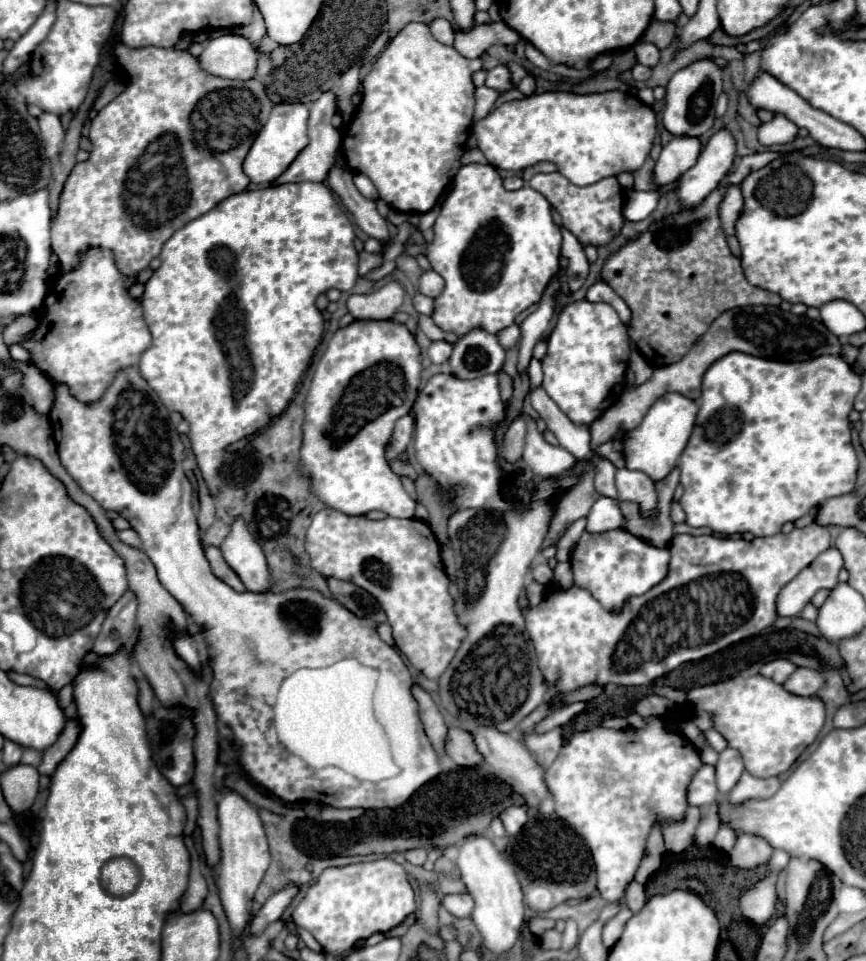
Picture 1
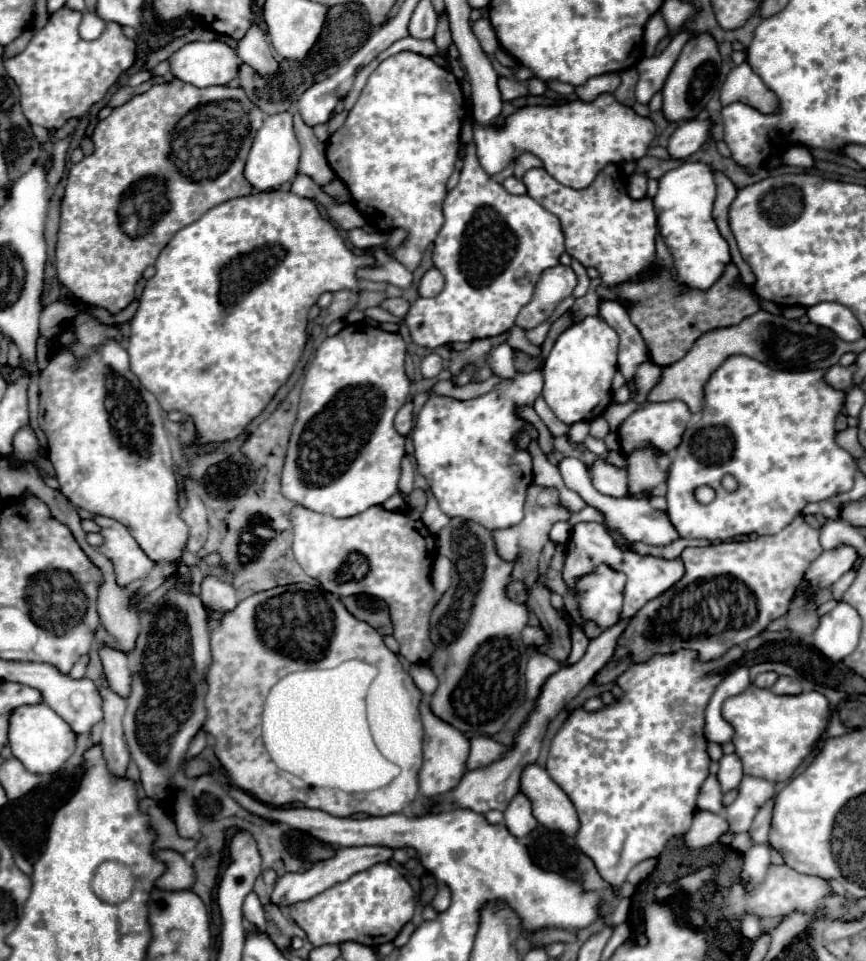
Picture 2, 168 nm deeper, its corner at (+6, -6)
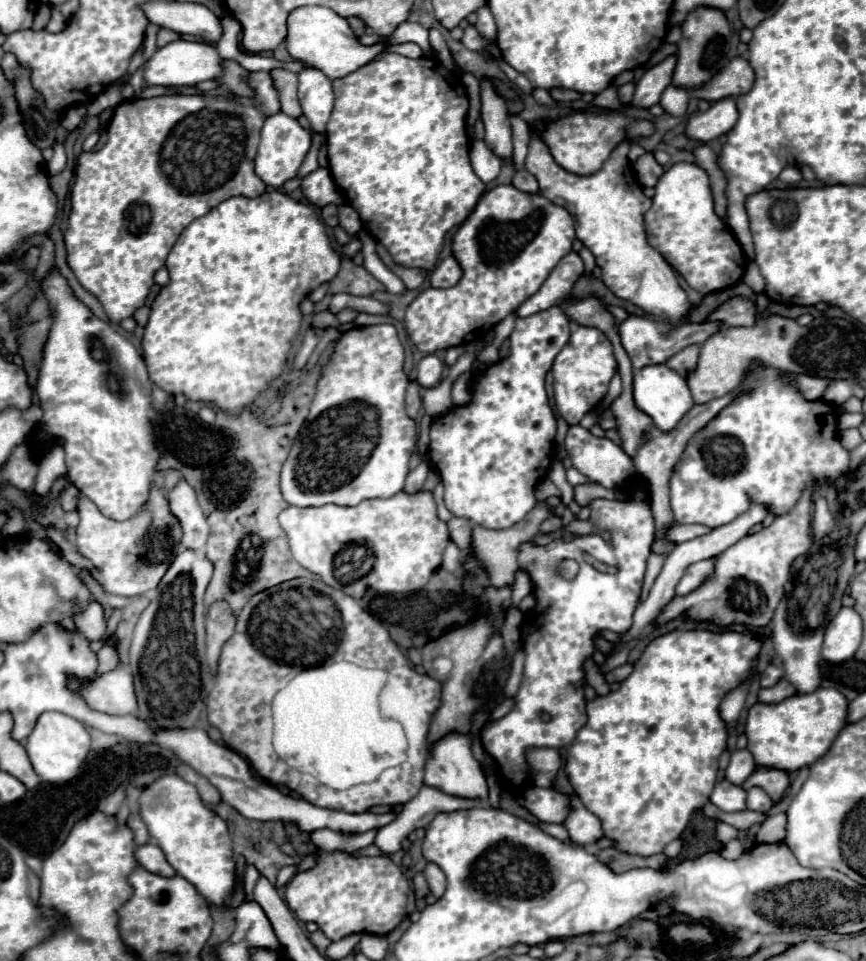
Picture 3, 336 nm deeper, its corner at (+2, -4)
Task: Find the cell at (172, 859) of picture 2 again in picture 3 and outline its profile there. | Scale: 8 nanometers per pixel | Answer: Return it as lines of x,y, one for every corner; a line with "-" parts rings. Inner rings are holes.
147,843
147,845
137,847
135,857
137,857
137,861
139,861
141,867
145,867
147,871
151,871
155,875
161,875
161,877
175,877
177,875
175,869
165,859
165,853
157,845

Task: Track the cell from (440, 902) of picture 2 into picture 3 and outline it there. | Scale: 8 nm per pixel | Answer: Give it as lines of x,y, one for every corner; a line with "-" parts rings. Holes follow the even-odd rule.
427,863
427,867
425,867
425,877
427,877
427,883
429,883
429,887
431,887
431,893
439,899
439,897
443,897
443,893
445,893
445,887
447,887
447,879
445,879
445,873
435,865
435,863

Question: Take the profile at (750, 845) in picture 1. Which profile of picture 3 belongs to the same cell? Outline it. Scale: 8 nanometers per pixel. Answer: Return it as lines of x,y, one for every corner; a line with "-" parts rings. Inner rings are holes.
759,769
755,771
743,785
745,791
749,791
751,787
761,787
771,799
773,803
779,803
785,789
789,787
789,777
785,771
777,771
777,769

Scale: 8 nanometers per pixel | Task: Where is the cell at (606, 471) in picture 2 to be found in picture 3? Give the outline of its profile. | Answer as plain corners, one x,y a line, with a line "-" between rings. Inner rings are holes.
571,425
565,437
565,449
573,461
573,467
577,467
589,481
595,481
599,485
603,485
605,489
617,489
623,487
625,481
629,481
631,477
635,477
635,465
631,461
629,455
625,455
625,451
615,445
613,441
599,439
593,437
587,429
583,429
581,425

